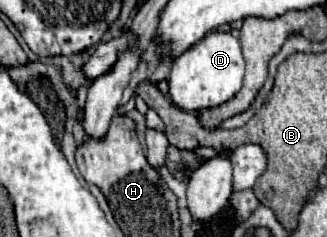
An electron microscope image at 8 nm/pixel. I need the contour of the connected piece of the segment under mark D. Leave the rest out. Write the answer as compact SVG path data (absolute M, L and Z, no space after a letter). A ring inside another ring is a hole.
M211 32L191 50L183 52L177 60L173 60L173 70L169 78L171 102L185 112L199 112L205 108L221 106L241 90L243 72L245 60L239 40L227 32Z

